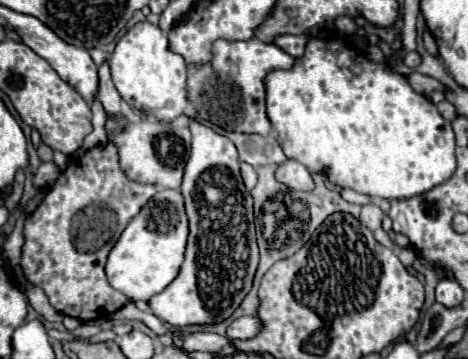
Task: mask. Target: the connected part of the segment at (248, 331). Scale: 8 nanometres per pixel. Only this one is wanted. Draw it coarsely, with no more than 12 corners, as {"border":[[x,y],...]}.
{"border":[[239,317],[227,329],[241,341],[261,333],[259,317]]}

